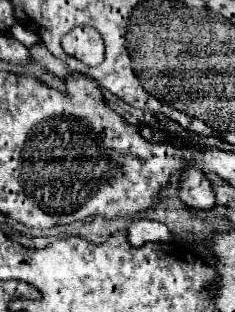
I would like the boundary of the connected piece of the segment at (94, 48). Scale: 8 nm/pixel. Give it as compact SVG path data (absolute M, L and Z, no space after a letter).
M78 26L62 37L62 49L86 65L100 65L104 61L105 46L101 35L93 27Z

